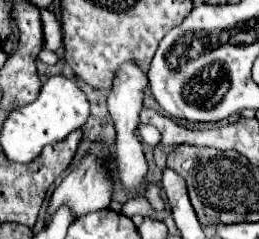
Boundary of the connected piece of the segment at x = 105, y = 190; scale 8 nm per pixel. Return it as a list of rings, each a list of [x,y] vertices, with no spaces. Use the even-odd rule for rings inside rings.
[[[93,144],[93,150],[79,162],[79,166],[55,188],[49,208],[47,208],[47,216],[53,216],[53,212],[57,212],[57,208],[67,206],[73,212],[73,218],[81,218],[89,212],[99,212],[109,208],[111,202],[111,180],[107,178],[107,172],[103,168],[105,162],[105,152],[101,148],[101,144]]]

